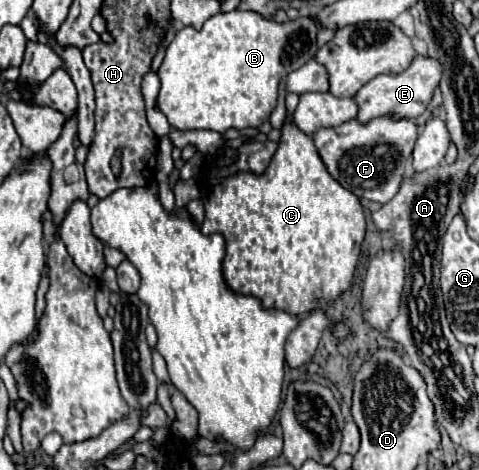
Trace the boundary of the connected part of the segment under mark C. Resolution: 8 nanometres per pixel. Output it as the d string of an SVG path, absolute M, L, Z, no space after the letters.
M293 122L285 124L283 126L283 136L281 136L281 142L279 142L279 148L271 160L271 164L267 166L265 174L263 176L253 176L253 174L235 174L235 176L229 176L225 178L219 186L213 186L209 196L205 198L205 220L201 224L201 232L203 234L221 234L225 238L225 260L223 260L223 278L225 278L225 284L229 290L233 290L235 294L245 294L245 296L255 296L261 300L261 306L263 308L277 308L277 310L285 310L287 314L293 314L297 318L301 316L307 316L309 312L313 310L325 310L325 306L333 304L345 290L351 288L353 284L353 274L355 274L355 266L357 266L357 260L359 260L359 252L361 252L361 242L365 238L366 233L366 220L365 214L363 214L363 206L359 202L359 198L355 194L351 194L349 190L345 190L339 182L335 182L329 172L325 170L317 150L315 150L315 144L313 140L303 134Z

